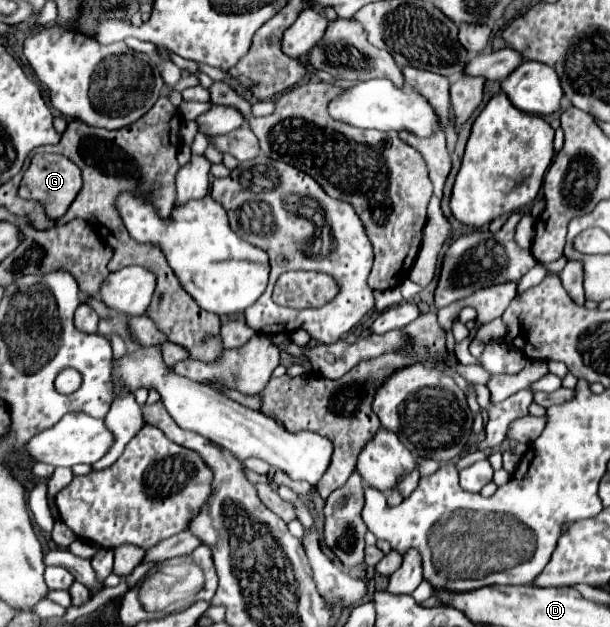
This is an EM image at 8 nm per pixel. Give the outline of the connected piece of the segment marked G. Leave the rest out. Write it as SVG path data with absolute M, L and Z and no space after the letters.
M64 155L58 157L32 157L32 163L28 167L28 171L24 173L22 185L20 185L20 195L24 199L36 199L46 207L46 213L54 219L62 217L62 211L68 211L70 203L74 201L74 197L78 195L78 191L82 189L82 173L78 171L78 167L66 159Z

